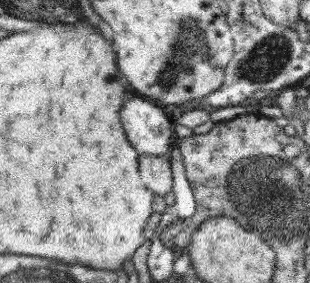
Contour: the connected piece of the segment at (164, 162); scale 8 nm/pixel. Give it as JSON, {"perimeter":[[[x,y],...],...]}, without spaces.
{"perimeter":[[[141,155],[139,157],[139,174],[146,189],[154,191],[155,195],[163,197],[171,192],[173,178],[168,157]]]}

